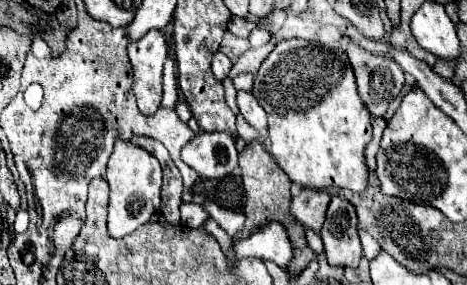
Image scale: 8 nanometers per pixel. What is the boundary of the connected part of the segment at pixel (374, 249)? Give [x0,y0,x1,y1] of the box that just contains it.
[359,227,379,259]

